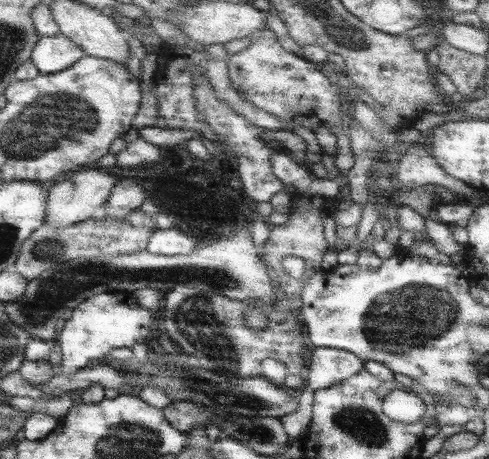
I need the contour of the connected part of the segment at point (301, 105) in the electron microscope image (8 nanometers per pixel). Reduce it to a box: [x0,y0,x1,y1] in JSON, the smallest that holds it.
[227,27,343,132]

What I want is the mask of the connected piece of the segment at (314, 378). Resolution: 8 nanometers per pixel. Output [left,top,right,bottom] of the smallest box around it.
[305,348,363,391]

